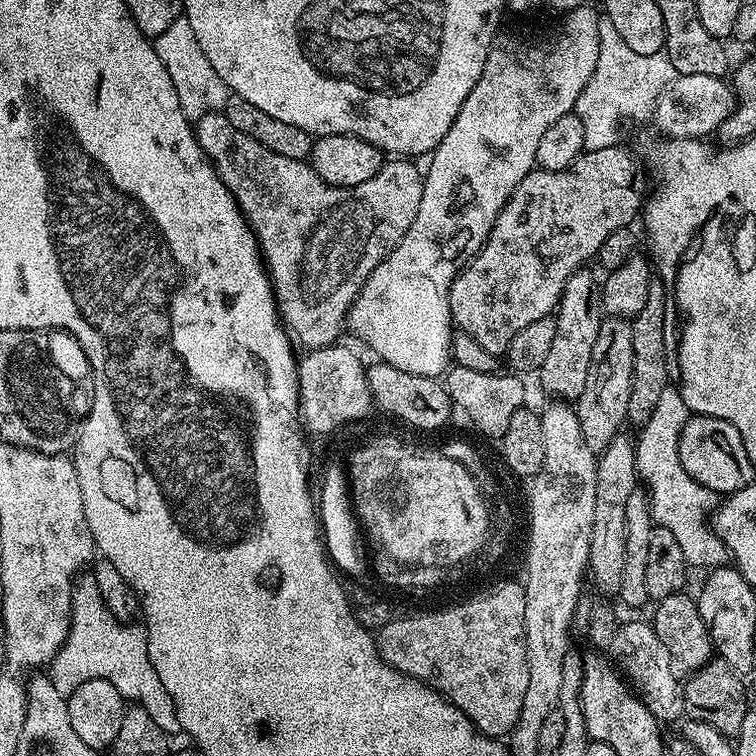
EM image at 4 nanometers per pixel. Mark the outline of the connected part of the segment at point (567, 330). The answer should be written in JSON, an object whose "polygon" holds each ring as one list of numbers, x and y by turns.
{"polygon":[[585,266,570,274,554,313,554,342,538,373,541,386,560,402,574,402,582,394,582,386,586,386,586,374,590,370,590,354,598,338,602,305,598,295,598,280,592,277,590,269]]}

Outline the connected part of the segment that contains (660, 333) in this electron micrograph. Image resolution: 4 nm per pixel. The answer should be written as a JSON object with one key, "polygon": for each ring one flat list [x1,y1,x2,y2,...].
{"polygon":[[653,278,650,282,650,290,646,294,646,306,638,310,636,316,631,317,632,337,634,338,634,374,630,382,630,402,628,403,629,425,643,426,650,422,650,414,654,414,654,406,658,401,662,390,670,386,668,380,668,364,670,368,670,348,664,341,664,284,660,278]]}

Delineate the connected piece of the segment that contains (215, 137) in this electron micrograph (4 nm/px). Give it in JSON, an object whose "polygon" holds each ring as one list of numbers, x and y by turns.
{"polygon":[[211,112,195,121,194,131,208,161,224,179,224,185,236,199,260,244,260,254,276,295,276,307,280,309,289,340,297,349,331,348,341,339,340,331,345,331,348,312,368,275,402,242,406,230,414,226,424,189,421,169,416,169,411,159,392,158,374,178,366,178,366,182,358,186,329,188,325,180,318,178,311,163,282,158,282,154,266,150,266,146,242,134,242,130,234,130,223,112]]}

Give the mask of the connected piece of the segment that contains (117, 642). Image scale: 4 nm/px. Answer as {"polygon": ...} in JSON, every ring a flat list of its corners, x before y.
{"polygon":[[77,579,74,585,72,625,68,631,68,642,56,651,50,665,50,679,54,690,67,698,84,682,106,679,117,687,118,694,125,701,138,702,139,707,144,708,146,714,154,718,154,722,158,722,164,733,179,733,181,726,178,710,174,710,174,702,166,692,166,686,162,686,158,670,154,670,150,662,147,635,139,627,131,628,131,623,117,620,103,600,95,579,84,579]]}

